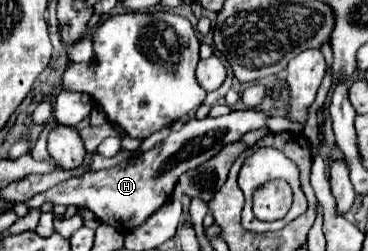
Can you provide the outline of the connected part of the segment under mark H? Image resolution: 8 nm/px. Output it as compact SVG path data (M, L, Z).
M233 110L221 118L203 118L203 120L189 120L183 128L173 130L163 142L155 148L107 170L87 172L83 176L69 178L43 194L33 196L27 206L41 208L45 200L61 206L87 206L95 212L95 216L115 226L117 230L133 230L135 226L143 224L155 210L159 210L171 196L179 176L191 168L213 158L225 144L239 140L245 132L255 128L265 128L267 114L259 110Z

